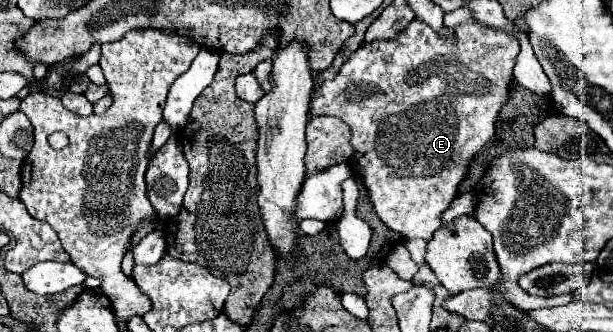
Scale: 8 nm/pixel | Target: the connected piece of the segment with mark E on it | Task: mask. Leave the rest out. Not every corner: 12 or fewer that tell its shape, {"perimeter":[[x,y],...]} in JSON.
{"perimeter":[[414,18],[312,94],[426,242],[494,138],[518,36]]}

